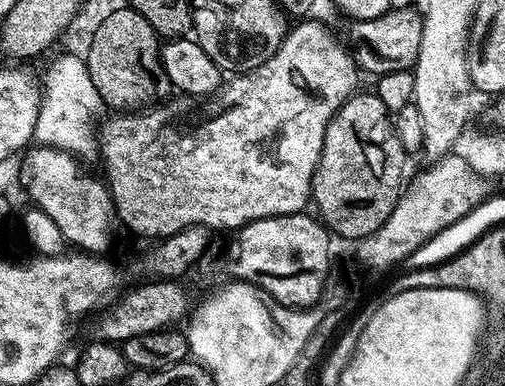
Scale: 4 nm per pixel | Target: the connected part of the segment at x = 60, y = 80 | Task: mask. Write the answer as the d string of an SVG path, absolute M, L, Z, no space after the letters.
M63 55L51 67L56 87L44 86L37 113L37 125L33 136L36 144L52 147L79 157L82 151L96 150L97 127L95 114L101 108L101 100L87 72L87 64L75 55Z

